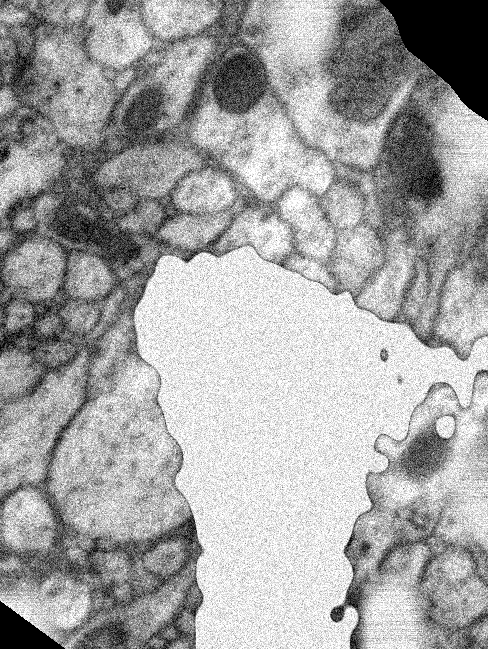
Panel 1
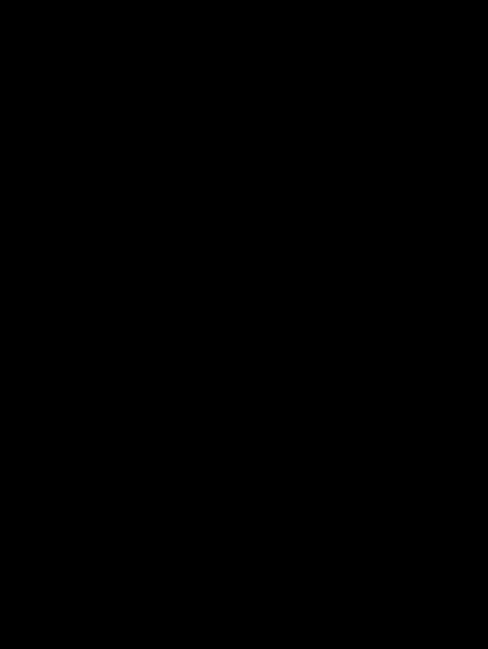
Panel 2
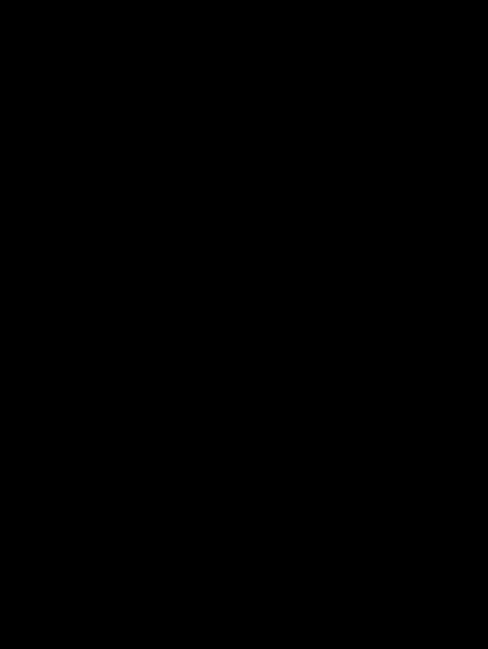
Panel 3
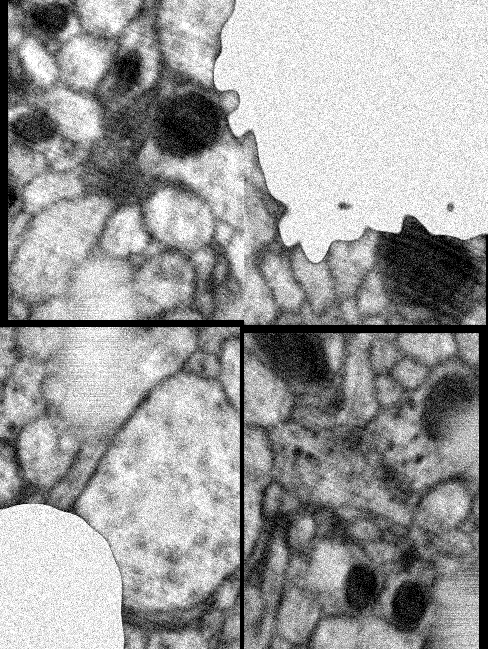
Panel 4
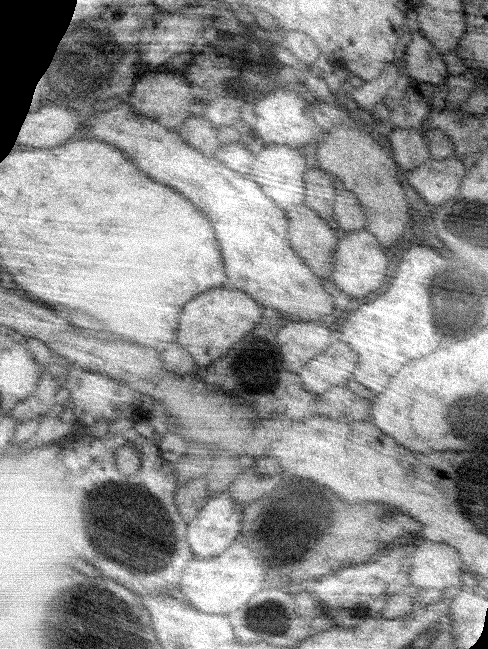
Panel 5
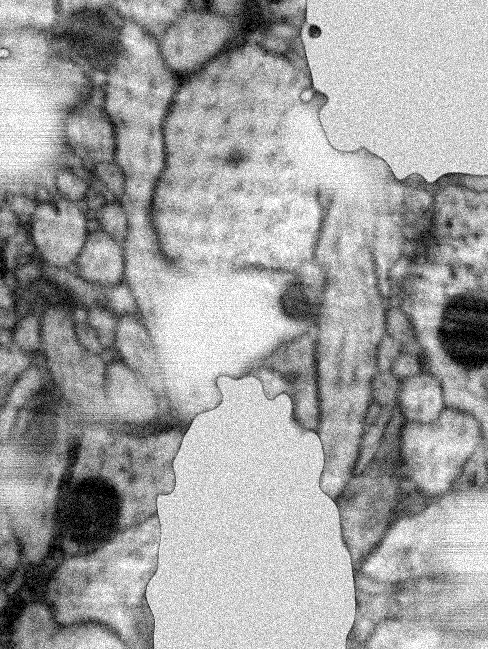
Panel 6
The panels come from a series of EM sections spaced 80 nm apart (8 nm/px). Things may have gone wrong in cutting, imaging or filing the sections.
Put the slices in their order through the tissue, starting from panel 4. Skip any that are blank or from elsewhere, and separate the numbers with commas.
4, 5, 6, 1

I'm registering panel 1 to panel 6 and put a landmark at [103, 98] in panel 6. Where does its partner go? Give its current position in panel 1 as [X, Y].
[3, 410]

